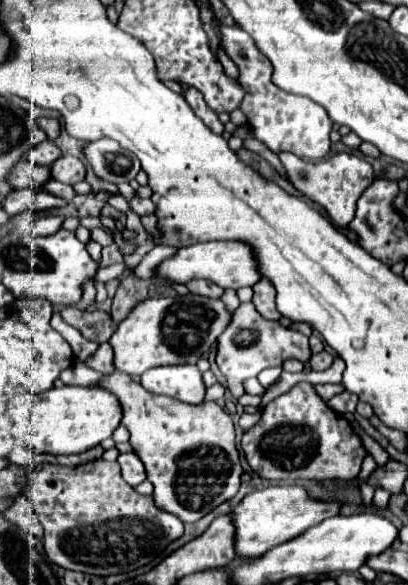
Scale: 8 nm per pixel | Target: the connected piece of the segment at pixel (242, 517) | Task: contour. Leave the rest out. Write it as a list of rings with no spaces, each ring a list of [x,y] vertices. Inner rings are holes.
[[[273,485],[261,491],[253,491],[241,499],[235,507],[235,549],[241,557],[261,557],[275,545],[281,545],[323,519],[339,515],[341,501],[319,501],[309,495],[301,485]]]

